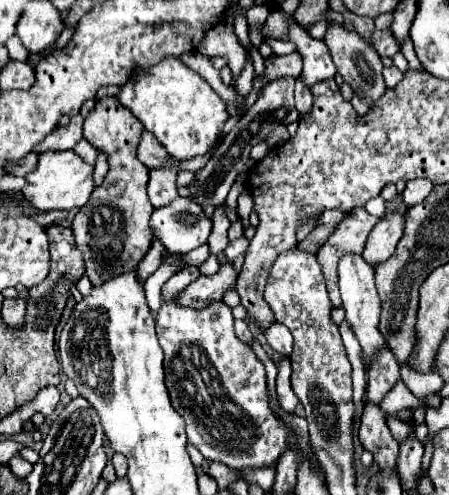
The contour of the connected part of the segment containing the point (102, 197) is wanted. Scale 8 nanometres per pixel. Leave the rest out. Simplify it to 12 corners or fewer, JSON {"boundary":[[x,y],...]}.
{"boundary":[[97,100],[83,138],[109,160],[73,220],[93,286],[153,242],[143,124]]}

